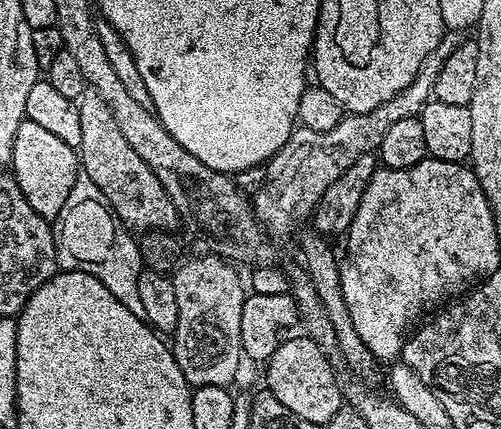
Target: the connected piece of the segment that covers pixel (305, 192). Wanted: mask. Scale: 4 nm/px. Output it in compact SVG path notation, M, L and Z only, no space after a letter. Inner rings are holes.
M444 32L441 43L437 43L435 50L427 56L421 71L413 79L413 83L409 83L409 87L405 87L405 91L393 95L393 99L389 99L389 103L381 103L381 107L373 107L373 111L344 115L341 123L337 123L337 127L333 127L333 131L309 131L302 127L296 127L291 132L287 142L271 156L270 161L266 162L267 178L261 189L253 196L255 217L272 238L278 239L278 237L283 237L286 233L291 232L294 234L296 232L295 224L305 220L306 217L308 220L314 214L315 205L321 199L321 195L325 195L325 191L329 191L329 187L333 183L337 183L337 179L341 179L341 175L345 175L345 171L349 171L349 167L353 167L353 163L357 163L357 159L361 159L361 155L378 151L381 147L381 139L385 139L385 134L399 120L418 117L423 112L428 101L432 100L437 75L441 75L441 67L445 63L445 59L449 59L449 55L453 55L460 40L458 32Z

